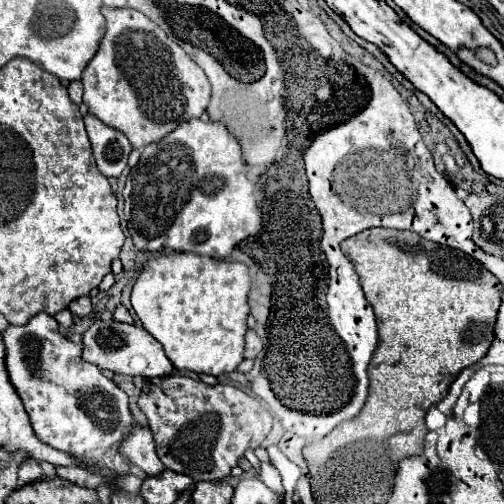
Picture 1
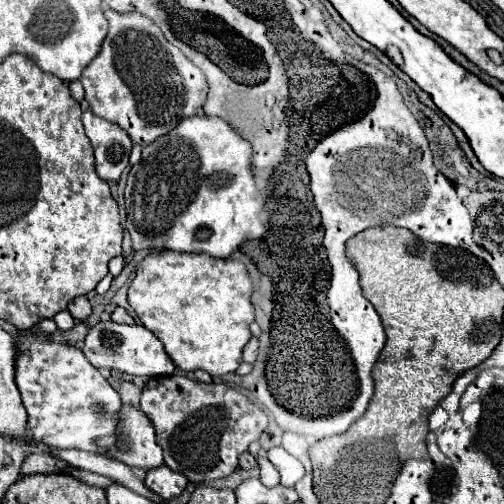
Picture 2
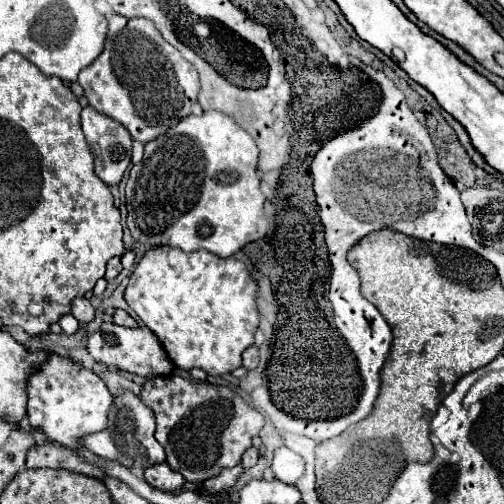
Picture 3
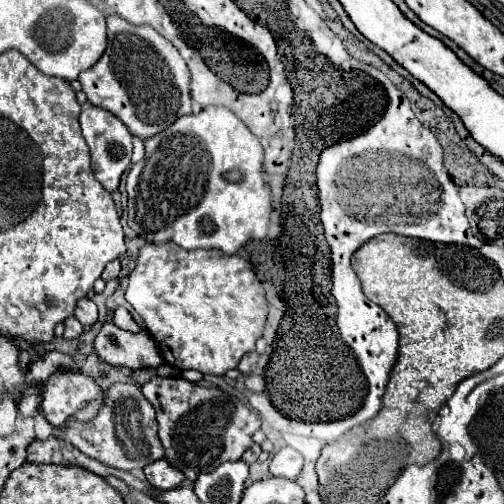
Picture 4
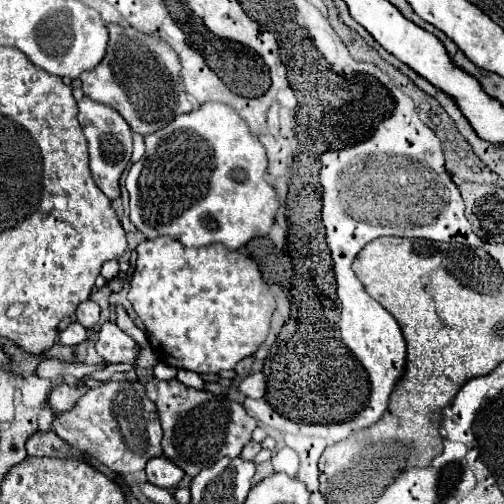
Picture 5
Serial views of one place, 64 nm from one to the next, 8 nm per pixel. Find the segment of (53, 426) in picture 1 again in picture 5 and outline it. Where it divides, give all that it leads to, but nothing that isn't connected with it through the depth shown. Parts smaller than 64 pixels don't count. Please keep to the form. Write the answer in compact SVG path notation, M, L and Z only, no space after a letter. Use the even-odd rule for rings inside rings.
M62 384L58 386L52 394L50 394L50 404L54 408L54 412L64 412L68 408L72 408L72 404L86 392L86 386L76 388L74 384Z

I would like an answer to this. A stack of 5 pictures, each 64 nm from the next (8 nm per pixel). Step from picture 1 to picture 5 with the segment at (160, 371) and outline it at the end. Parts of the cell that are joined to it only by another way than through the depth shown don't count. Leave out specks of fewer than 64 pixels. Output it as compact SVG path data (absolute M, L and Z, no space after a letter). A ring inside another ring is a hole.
M114 322L102 324L102 328L98 332L98 340L96 340L96 352L108 364L132 362L138 356L136 342L128 334L124 334Z

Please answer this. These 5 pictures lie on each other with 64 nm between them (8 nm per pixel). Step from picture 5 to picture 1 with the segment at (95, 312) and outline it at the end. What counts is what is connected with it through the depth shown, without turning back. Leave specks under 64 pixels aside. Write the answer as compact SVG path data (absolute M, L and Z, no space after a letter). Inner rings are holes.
M80 296L76 300L70 302L68 310L78 316L78 318L84 318L84 316L90 316L92 314L92 304L90 304L90 296Z

